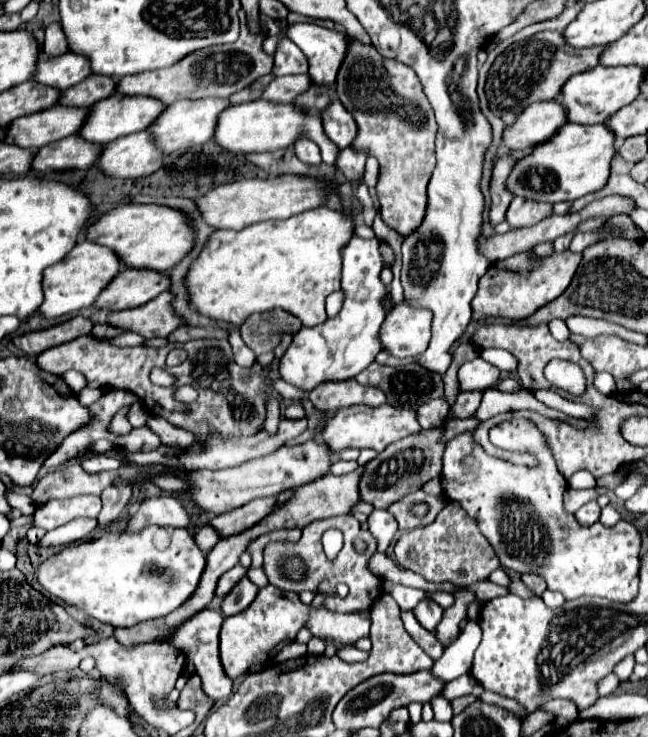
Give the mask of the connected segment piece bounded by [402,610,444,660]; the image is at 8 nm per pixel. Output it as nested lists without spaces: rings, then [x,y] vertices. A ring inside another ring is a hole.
[[[408,610],[408,612],[402,612],[402,622],[404,622],[404,628],[406,632],[414,638],[414,642],[432,658],[432,660],[438,660],[438,656],[442,656],[444,652],[444,646],[436,640],[436,636],[424,628],[420,628],[420,624],[414,620],[414,614]]]

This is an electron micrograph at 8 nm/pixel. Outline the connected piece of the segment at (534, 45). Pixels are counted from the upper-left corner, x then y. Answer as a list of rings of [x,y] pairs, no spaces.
[[[538,32],[532,38],[514,42],[508,46],[492,64],[486,80],[486,98],[490,104],[490,110],[498,116],[504,116],[508,112],[520,114],[528,104],[540,102],[540,100],[552,100],[560,94],[560,88],[564,82],[580,72],[586,72],[600,62],[600,54],[604,48],[572,48],[562,32]]]

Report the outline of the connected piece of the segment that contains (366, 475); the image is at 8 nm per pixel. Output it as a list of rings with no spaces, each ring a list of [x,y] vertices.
[[[444,426],[432,430],[420,430],[418,434],[412,434],[408,438],[390,444],[384,452],[380,452],[374,460],[370,460],[360,476],[358,484],[360,500],[370,502],[374,508],[388,508],[392,502],[400,500],[402,496],[422,488],[428,480],[438,478],[442,472],[442,452],[444,452],[444,444],[440,444],[442,432]]]

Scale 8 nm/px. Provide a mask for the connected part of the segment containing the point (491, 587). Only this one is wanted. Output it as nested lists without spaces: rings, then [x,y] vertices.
[[[484,580],[484,582],[476,582],[476,584],[472,584],[472,590],[476,592],[478,600],[482,600],[482,602],[488,602],[488,600],[492,600],[492,598],[498,598],[498,596],[504,596],[504,594],[510,592],[506,586],[492,584],[490,580]]]

